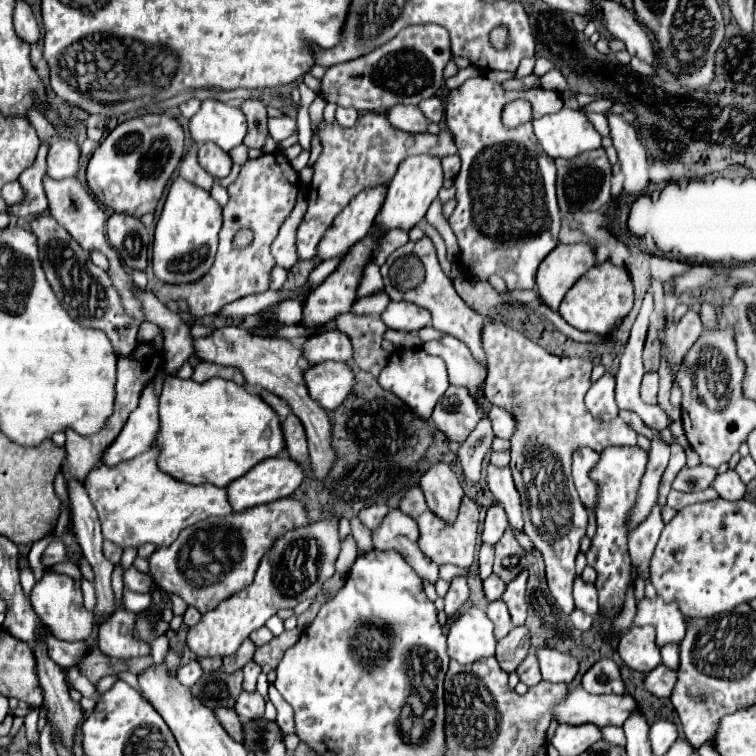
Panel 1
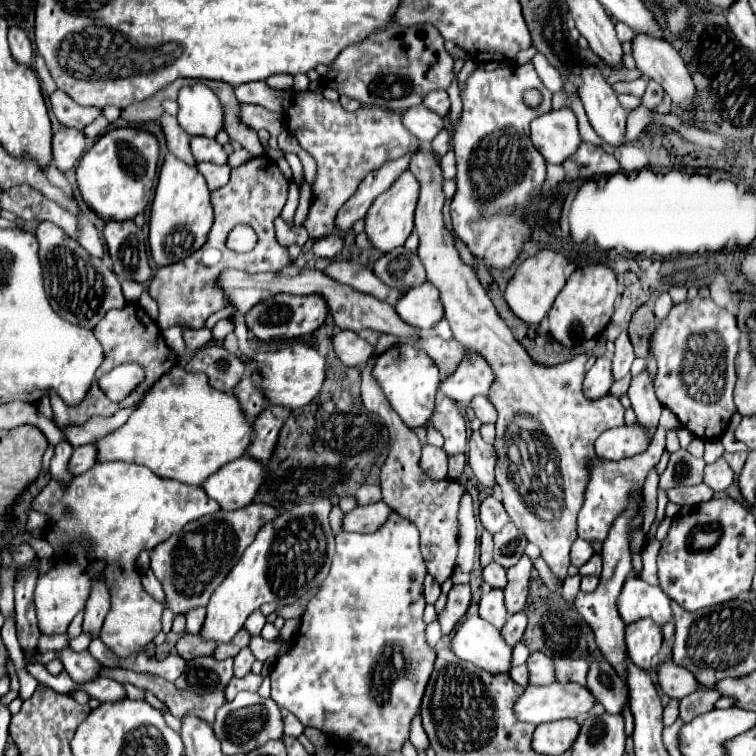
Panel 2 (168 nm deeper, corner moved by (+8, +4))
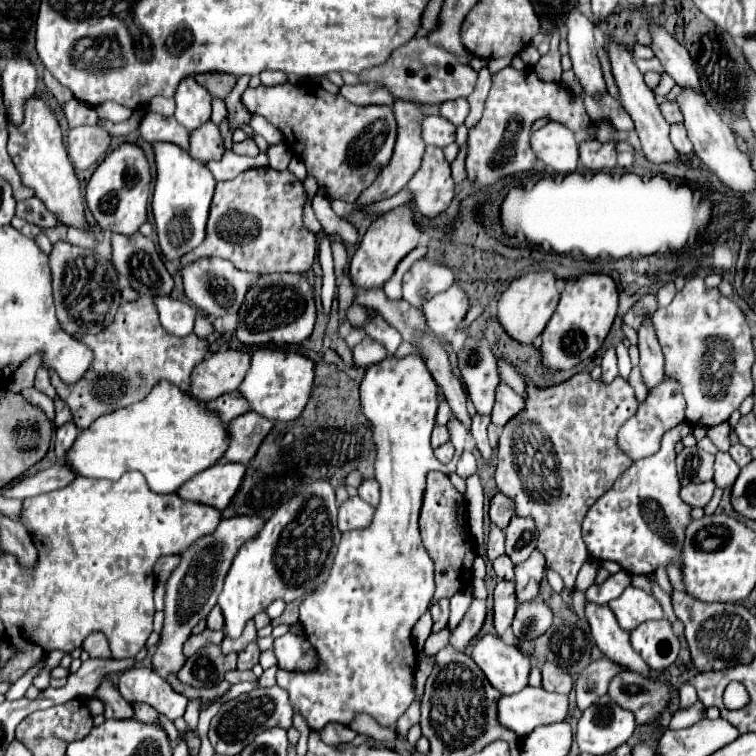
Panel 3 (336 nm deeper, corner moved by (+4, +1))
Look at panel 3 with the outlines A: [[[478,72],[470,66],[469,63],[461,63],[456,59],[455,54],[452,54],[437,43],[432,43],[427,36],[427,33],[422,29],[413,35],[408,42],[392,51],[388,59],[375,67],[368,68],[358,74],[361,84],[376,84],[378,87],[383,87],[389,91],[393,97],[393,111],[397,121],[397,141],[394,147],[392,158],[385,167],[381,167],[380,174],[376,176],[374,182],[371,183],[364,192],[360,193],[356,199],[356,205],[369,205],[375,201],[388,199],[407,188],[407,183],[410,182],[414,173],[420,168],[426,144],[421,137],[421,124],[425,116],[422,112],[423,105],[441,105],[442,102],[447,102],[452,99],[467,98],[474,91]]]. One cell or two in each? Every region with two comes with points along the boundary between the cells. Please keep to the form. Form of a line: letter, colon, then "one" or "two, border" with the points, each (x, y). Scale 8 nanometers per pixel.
A: two, border (394, 100), (403, 99), (421, 106)

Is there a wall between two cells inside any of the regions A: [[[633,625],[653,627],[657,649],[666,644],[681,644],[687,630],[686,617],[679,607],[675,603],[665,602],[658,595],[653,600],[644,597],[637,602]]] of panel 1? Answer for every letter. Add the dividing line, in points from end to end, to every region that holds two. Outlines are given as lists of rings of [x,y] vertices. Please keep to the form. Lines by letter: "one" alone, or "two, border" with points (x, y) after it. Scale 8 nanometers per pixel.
A: one

